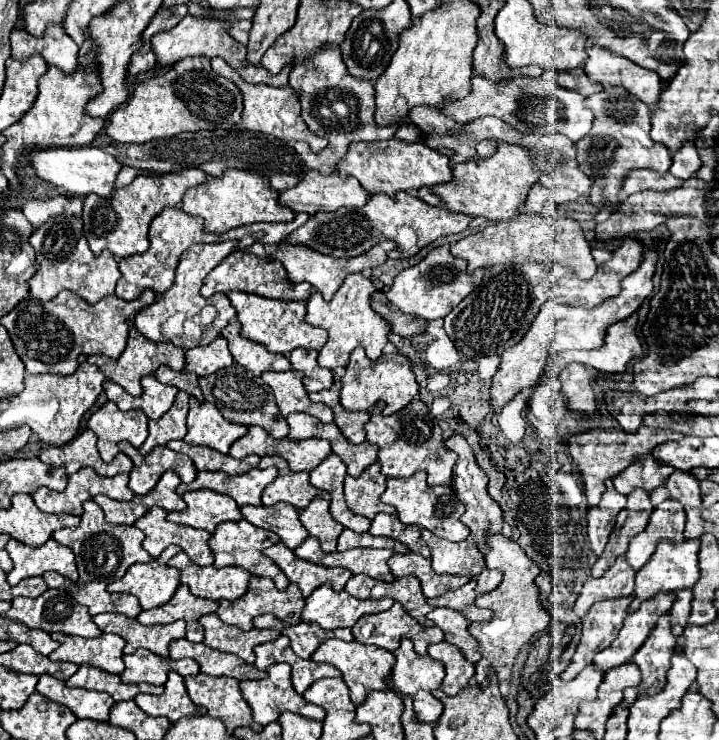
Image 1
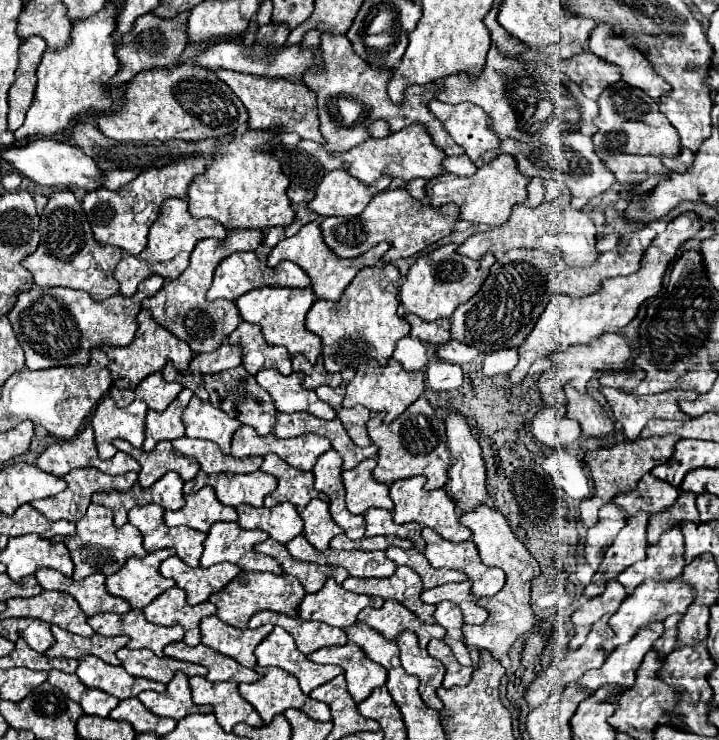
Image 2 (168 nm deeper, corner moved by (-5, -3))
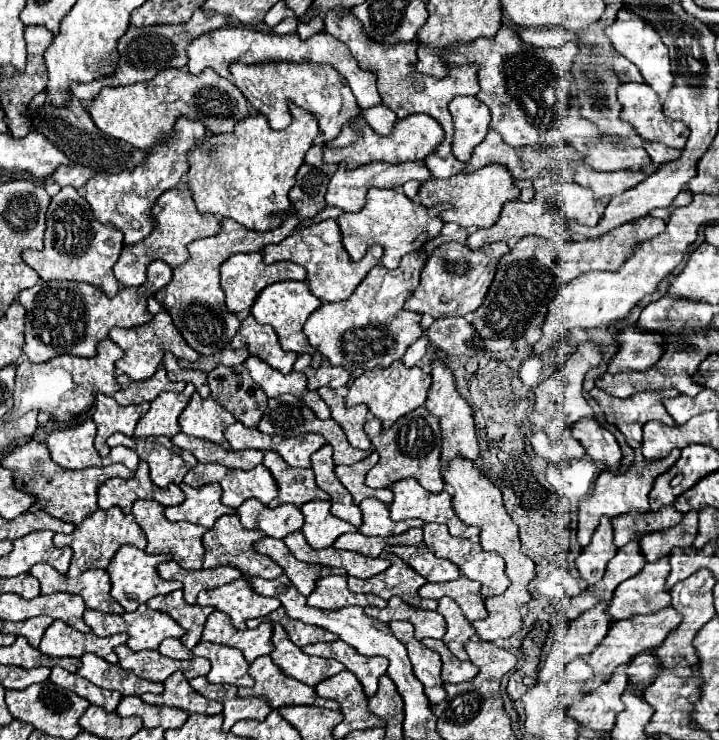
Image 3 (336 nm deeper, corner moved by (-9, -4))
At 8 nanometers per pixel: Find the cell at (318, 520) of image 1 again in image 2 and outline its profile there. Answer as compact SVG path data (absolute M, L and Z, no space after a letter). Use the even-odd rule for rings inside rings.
M315 498L311 500L303 510L301 518L305 522L303 536L317 548L317 550L327 550L329 542L333 536L341 534L341 528L331 520L329 514L329 504Z

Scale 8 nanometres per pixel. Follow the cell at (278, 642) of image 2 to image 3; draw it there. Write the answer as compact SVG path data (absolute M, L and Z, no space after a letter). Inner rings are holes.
M279 623L273 625L273 645L275 645L275 649L271 651L273 663L285 675L289 675L289 677L293 677L293 679L297 679L309 687L317 687L327 677L333 677L345 669L335 659L321 659L321 657L305 655L287 637L287 631Z

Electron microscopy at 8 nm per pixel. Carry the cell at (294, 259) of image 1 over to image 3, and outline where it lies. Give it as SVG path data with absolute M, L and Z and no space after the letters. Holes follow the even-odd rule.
M325 219L317 225L303 227L297 233L289 235L277 245L269 245L263 249L263 261L265 263L277 263L277 261L293 261L299 263L307 269L307 283L311 287L311 293L319 297L323 303L335 303L347 299L355 287L363 281L363 277L369 273L371 267L379 265L383 257L383 247L373 245L367 249L367 255L361 261L351 261L347 251L341 245L341 235L339 235L339 225L335 219Z

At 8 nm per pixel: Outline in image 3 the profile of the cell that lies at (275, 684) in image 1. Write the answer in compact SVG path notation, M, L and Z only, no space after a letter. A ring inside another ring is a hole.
M267 655L255 659L249 667L249 675L255 679L255 685L251 689L239 687L239 697L263 697L273 709L283 705L321 705L327 709L339 709L337 701L321 699L315 689L281 673Z

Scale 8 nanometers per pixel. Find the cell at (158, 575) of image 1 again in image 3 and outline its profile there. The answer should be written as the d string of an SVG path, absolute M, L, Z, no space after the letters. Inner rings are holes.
M127 545L125 549L119 549L117 557L113 557L111 565L107 567L107 573L111 577L111 597L125 609L135 611L139 603L147 603L155 595L169 595L175 589L181 589L179 581L165 581L157 573L157 565L161 561L171 559L169 555L149 555L141 549L135 549L133 545Z

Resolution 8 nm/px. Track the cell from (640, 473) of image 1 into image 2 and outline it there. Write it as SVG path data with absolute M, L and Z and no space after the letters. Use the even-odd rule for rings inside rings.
M645 474L639 480L635 490L615 496L613 502L623 508L625 518L631 518L635 516L635 512L641 512L641 510L647 514L663 512L671 504L675 504L677 496L679 496L677 488L673 488L671 484L665 484L663 480L657 480L651 474Z

